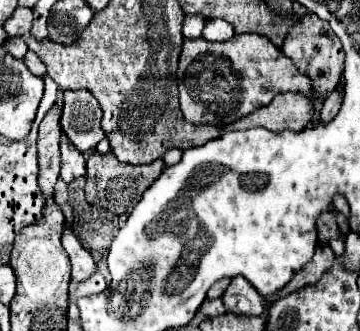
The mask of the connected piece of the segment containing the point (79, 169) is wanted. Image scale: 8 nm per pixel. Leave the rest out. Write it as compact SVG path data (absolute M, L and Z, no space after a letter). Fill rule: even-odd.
M61 137L61 179L65 183L71 183L77 177L85 175L85 157L67 141L67 137Z

